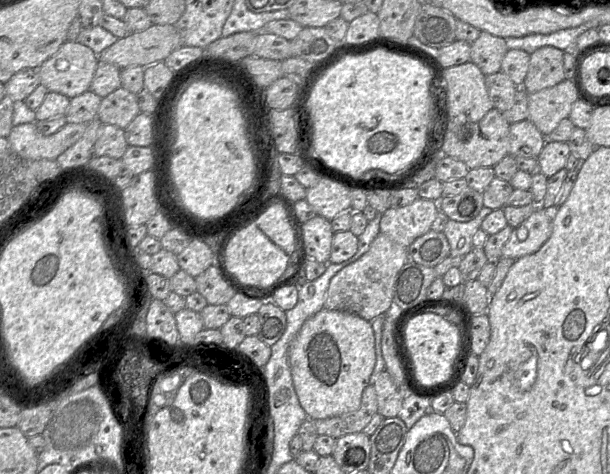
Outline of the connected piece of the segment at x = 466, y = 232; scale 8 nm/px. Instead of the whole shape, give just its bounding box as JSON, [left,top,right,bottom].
[443,206,494,257]

